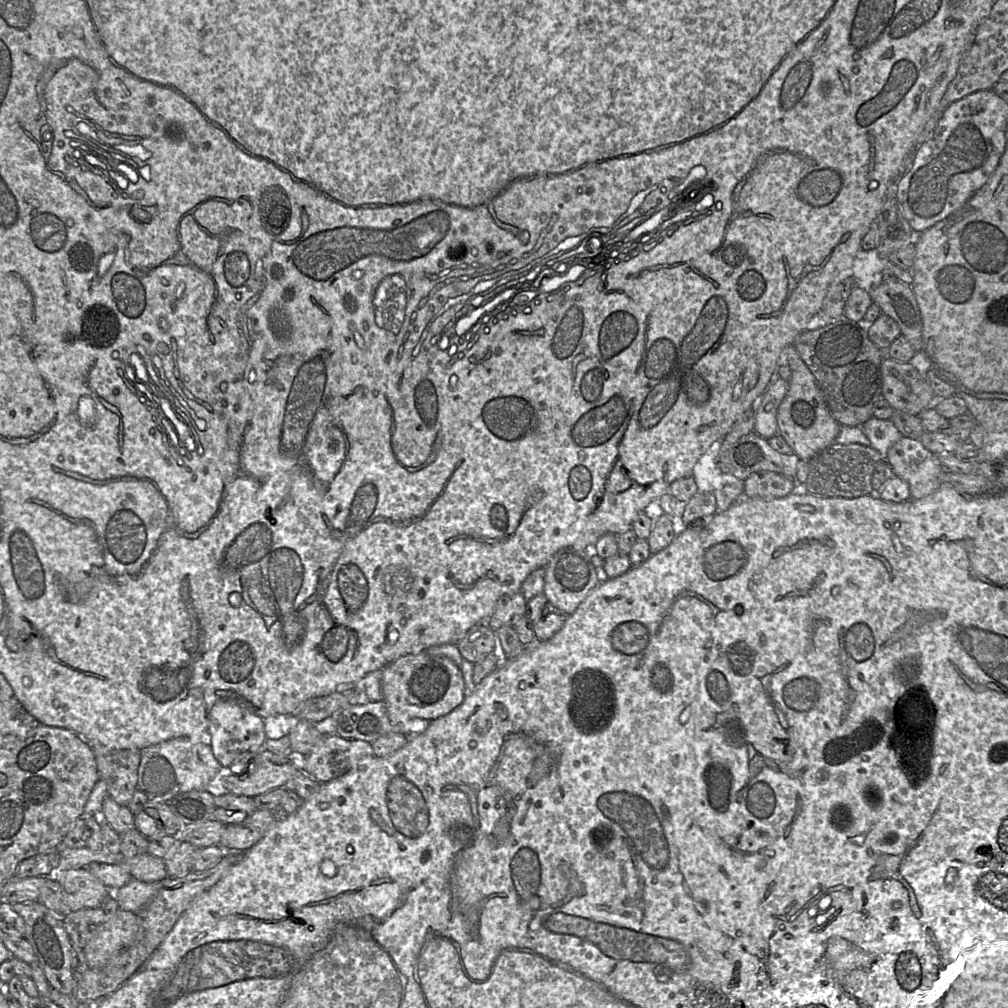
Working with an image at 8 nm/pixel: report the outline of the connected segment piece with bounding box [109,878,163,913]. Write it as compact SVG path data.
M132 878L129 883L117 890L109 890L111 898L115 899L119 908L138 912L163 887L163 882L145 883Z

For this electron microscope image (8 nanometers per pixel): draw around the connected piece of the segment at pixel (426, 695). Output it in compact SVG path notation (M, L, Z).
M426 651L399 657L382 668L381 689L390 720L399 725L424 725L444 716L465 700L467 693L461 668L445 656L430 655Z

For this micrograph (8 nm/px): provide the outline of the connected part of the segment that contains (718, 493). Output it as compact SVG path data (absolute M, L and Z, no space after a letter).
M721 441L714 442L699 458L692 470L692 476L698 492L712 493L716 498L717 512L727 510L732 500L723 492L724 473L718 467L718 455Z

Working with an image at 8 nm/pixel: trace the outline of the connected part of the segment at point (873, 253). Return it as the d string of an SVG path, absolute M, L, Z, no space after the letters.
M877 249L860 250L855 257L852 274L856 286L871 291L883 281L883 268L888 259L883 259Z

